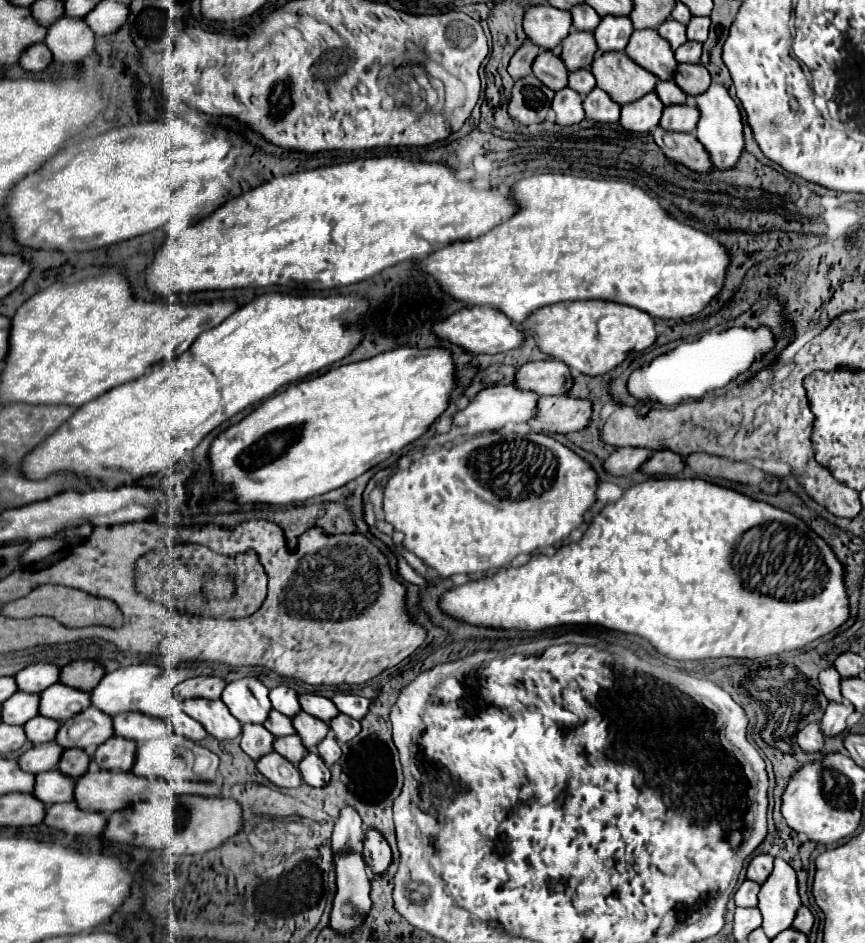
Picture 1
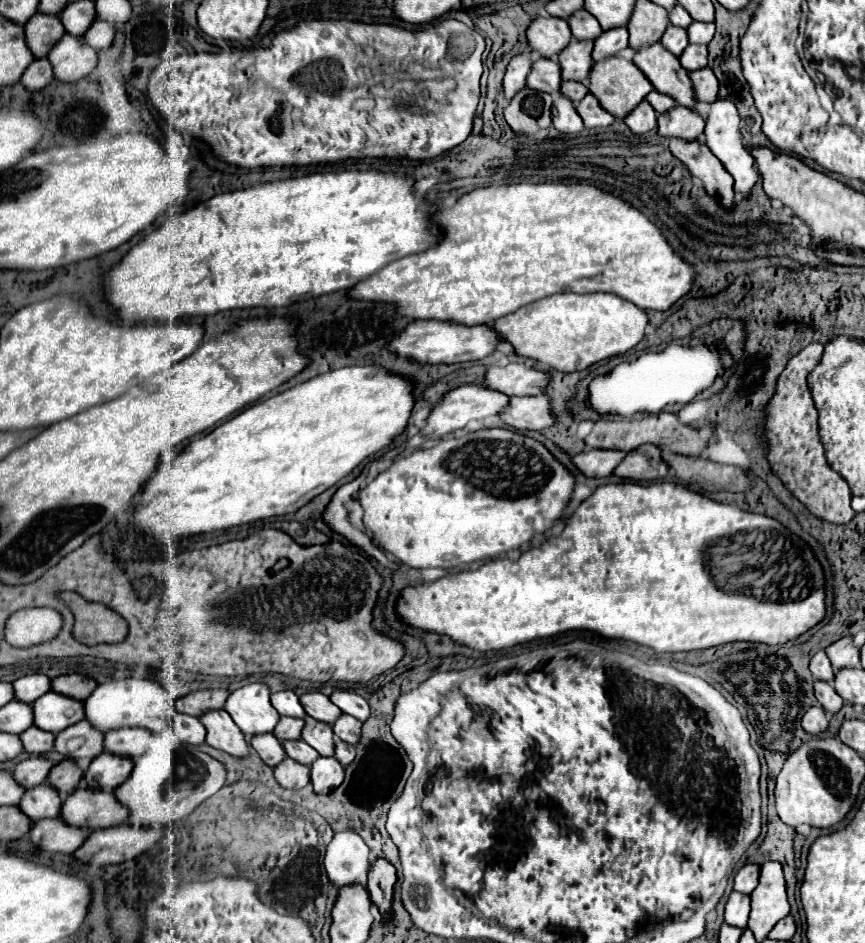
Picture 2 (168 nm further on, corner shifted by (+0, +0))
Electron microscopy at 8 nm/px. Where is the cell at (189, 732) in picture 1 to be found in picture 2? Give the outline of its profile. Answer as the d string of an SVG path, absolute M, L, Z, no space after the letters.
M174 714L172 718L172 730L176 732L176 736L188 744L200 744L204 742L206 730L204 724L196 718L196 716L188 716L188 714Z

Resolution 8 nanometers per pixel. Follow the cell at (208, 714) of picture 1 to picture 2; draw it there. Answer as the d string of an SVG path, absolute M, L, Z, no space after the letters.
M210 710L200 716L200 722L206 726L206 742L218 750L224 750L232 756L246 756L248 744L244 740L244 734L236 724L232 724L232 718L226 710Z

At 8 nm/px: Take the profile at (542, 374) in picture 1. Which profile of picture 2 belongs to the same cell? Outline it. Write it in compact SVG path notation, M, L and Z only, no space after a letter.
M508 364L504 368L492 366L486 372L488 388L496 388L506 396L538 396L550 384L550 376L524 364Z

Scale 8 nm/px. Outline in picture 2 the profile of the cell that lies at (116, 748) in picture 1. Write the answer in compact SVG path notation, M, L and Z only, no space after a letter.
M102 752L90 762L84 778L88 786L94 786L94 788L100 786L102 790L114 790L130 776L132 768L134 768L134 762L128 756Z

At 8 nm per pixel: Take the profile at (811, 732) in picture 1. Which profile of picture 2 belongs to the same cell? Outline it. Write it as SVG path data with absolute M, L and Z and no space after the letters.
M812 706L804 718L802 718L802 728L804 732L812 734L812 736L818 736L820 732L824 732L828 728L828 718L826 718L826 712L820 710L818 706Z

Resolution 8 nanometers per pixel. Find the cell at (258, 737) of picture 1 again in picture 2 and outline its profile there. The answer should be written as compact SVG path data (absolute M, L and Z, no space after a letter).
M256 734L250 740L250 746L256 750L256 754L268 764L268 766L276 766L278 762L282 762L286 758L286 752L282 748L282 744L276 740L274 734Z

